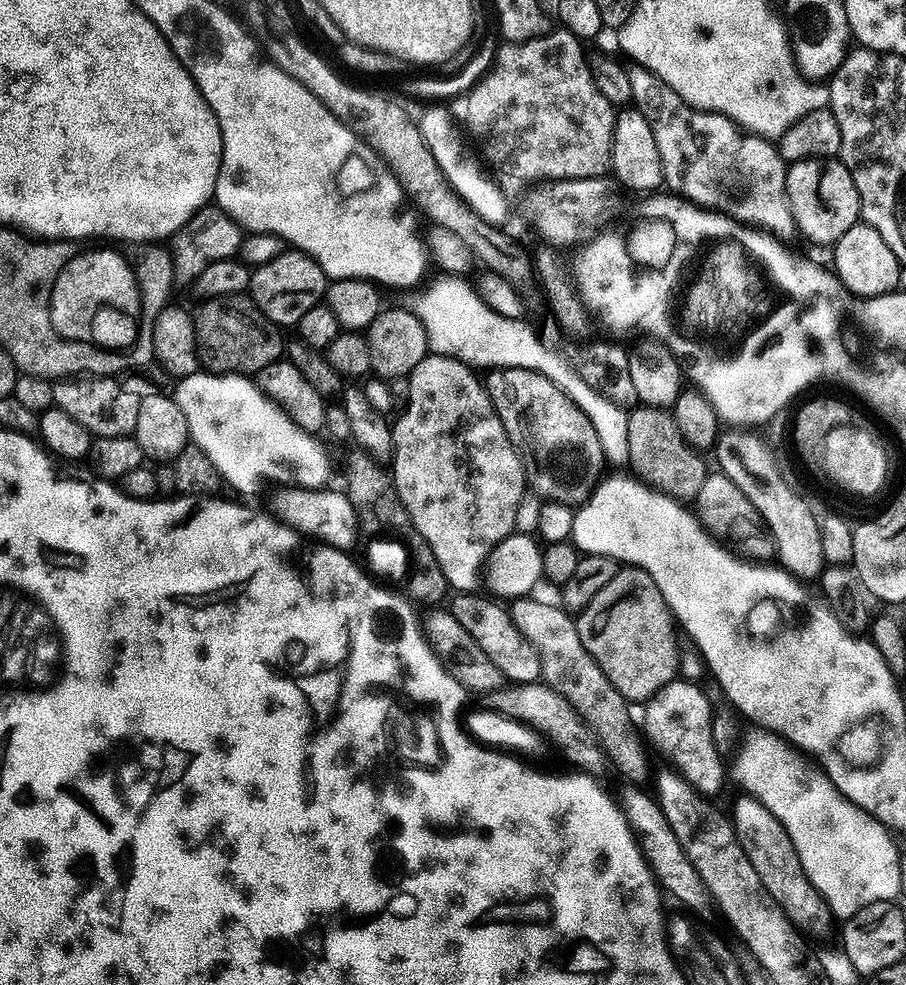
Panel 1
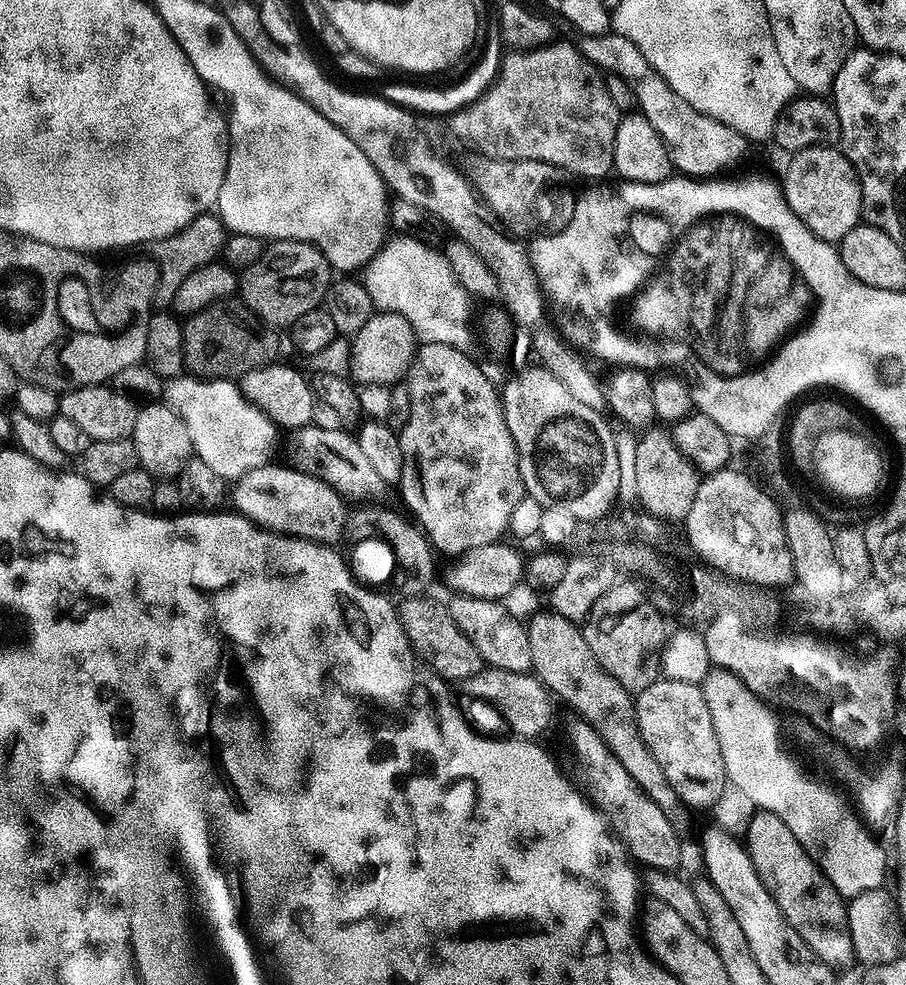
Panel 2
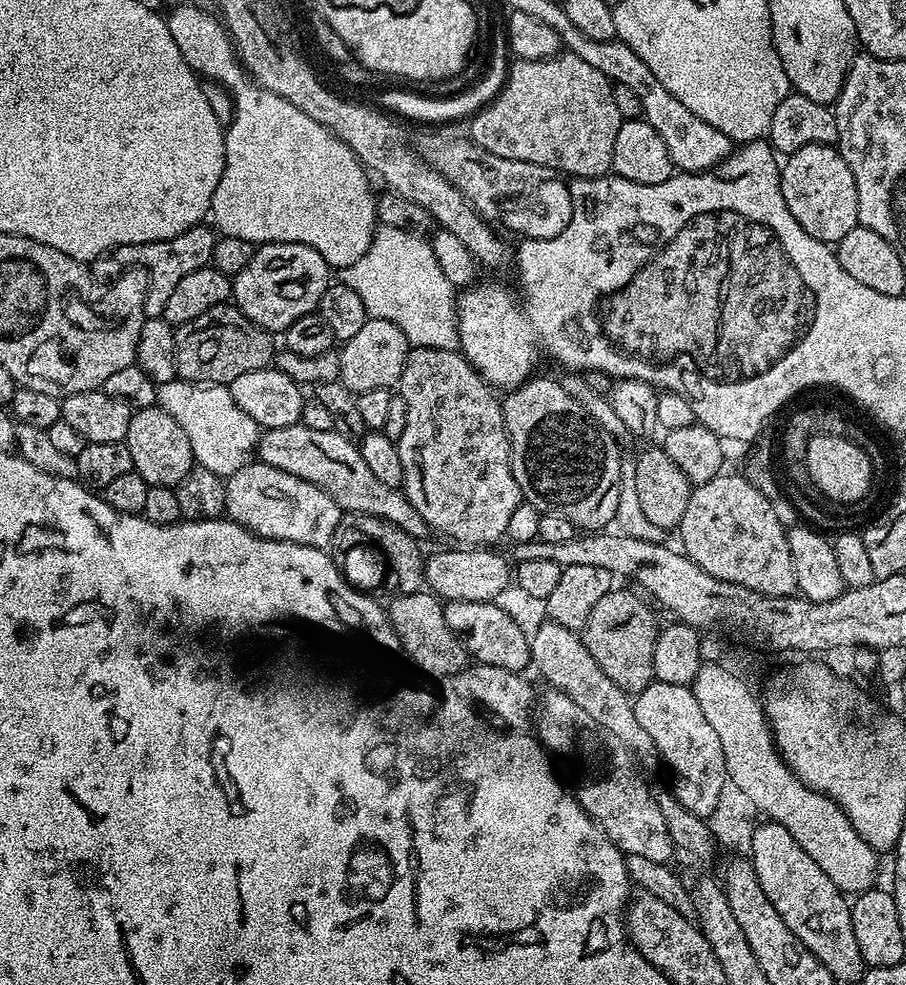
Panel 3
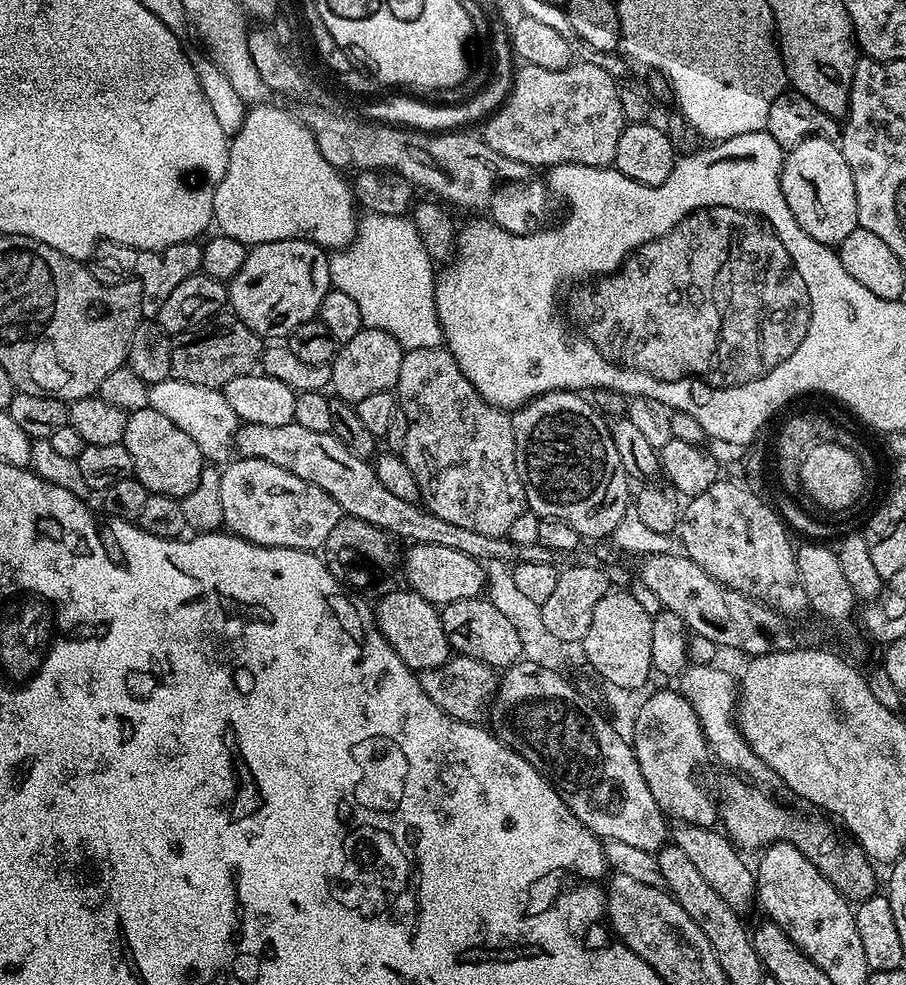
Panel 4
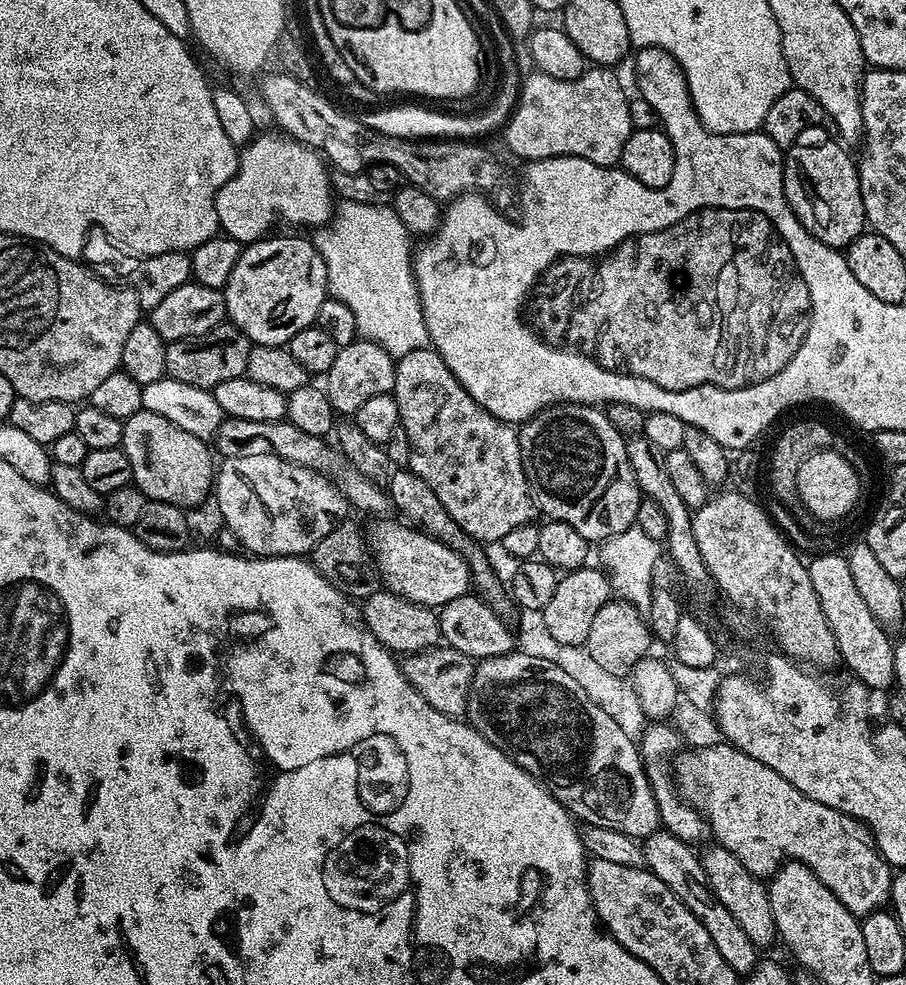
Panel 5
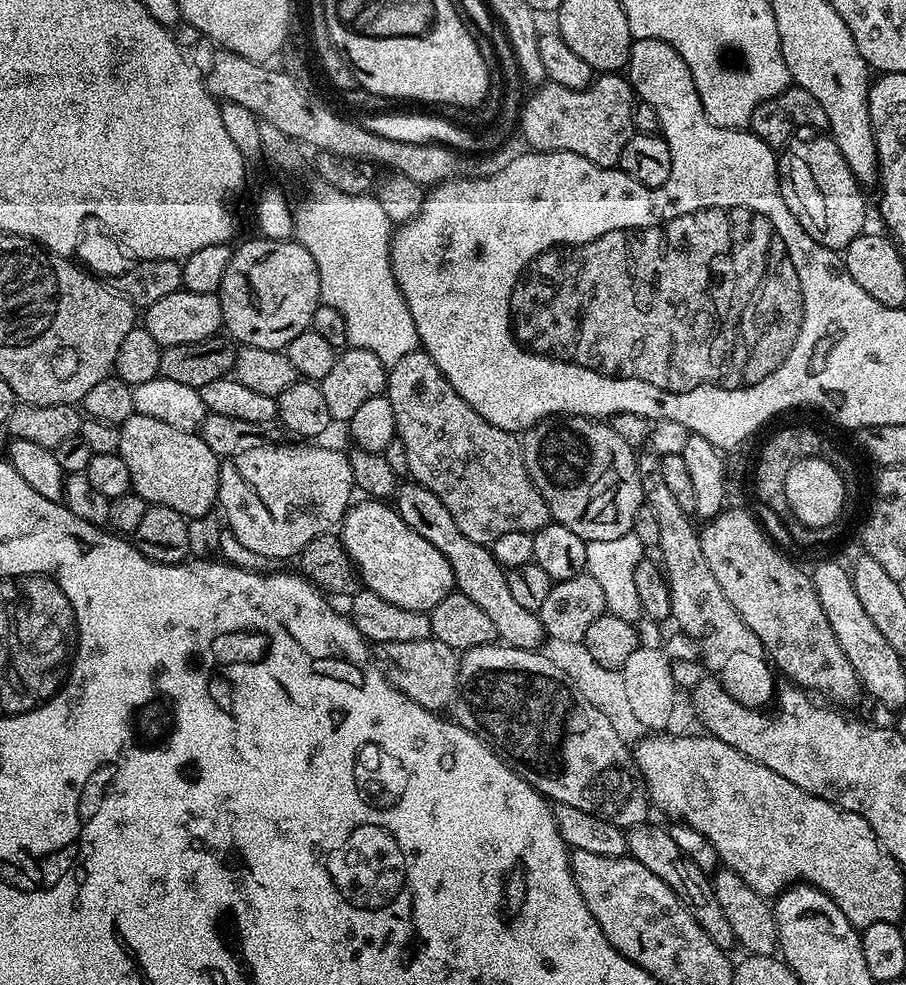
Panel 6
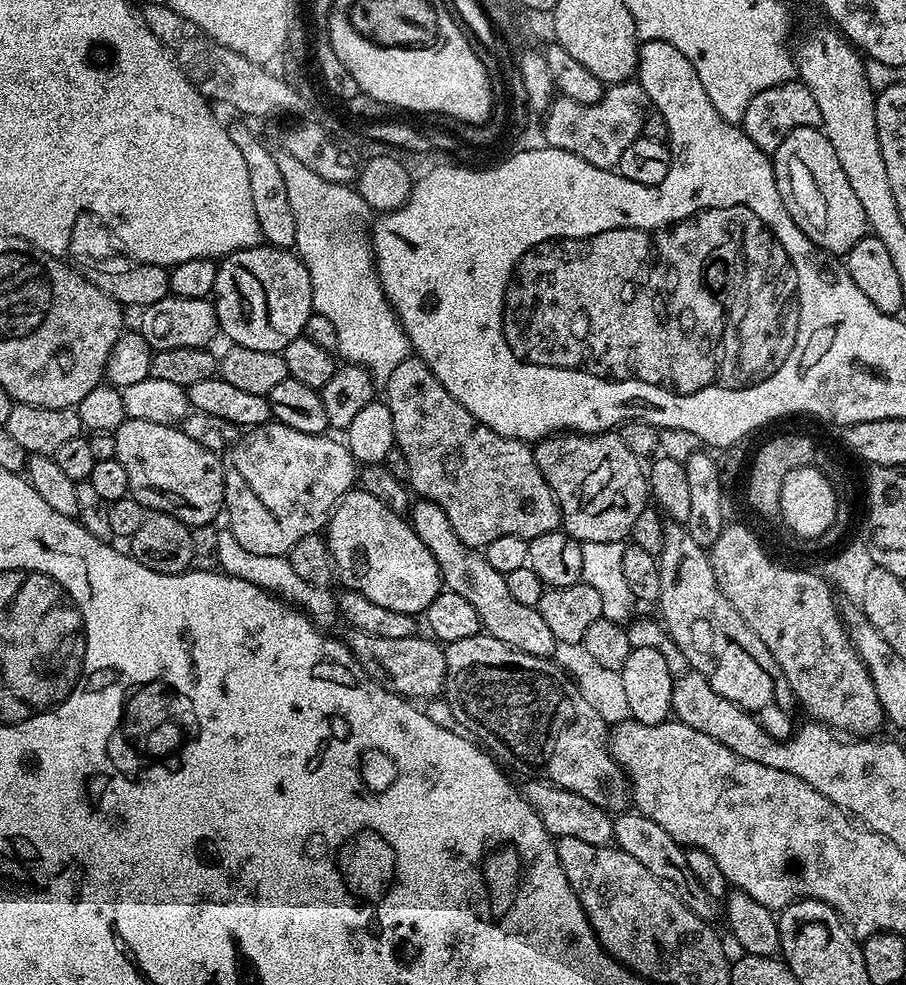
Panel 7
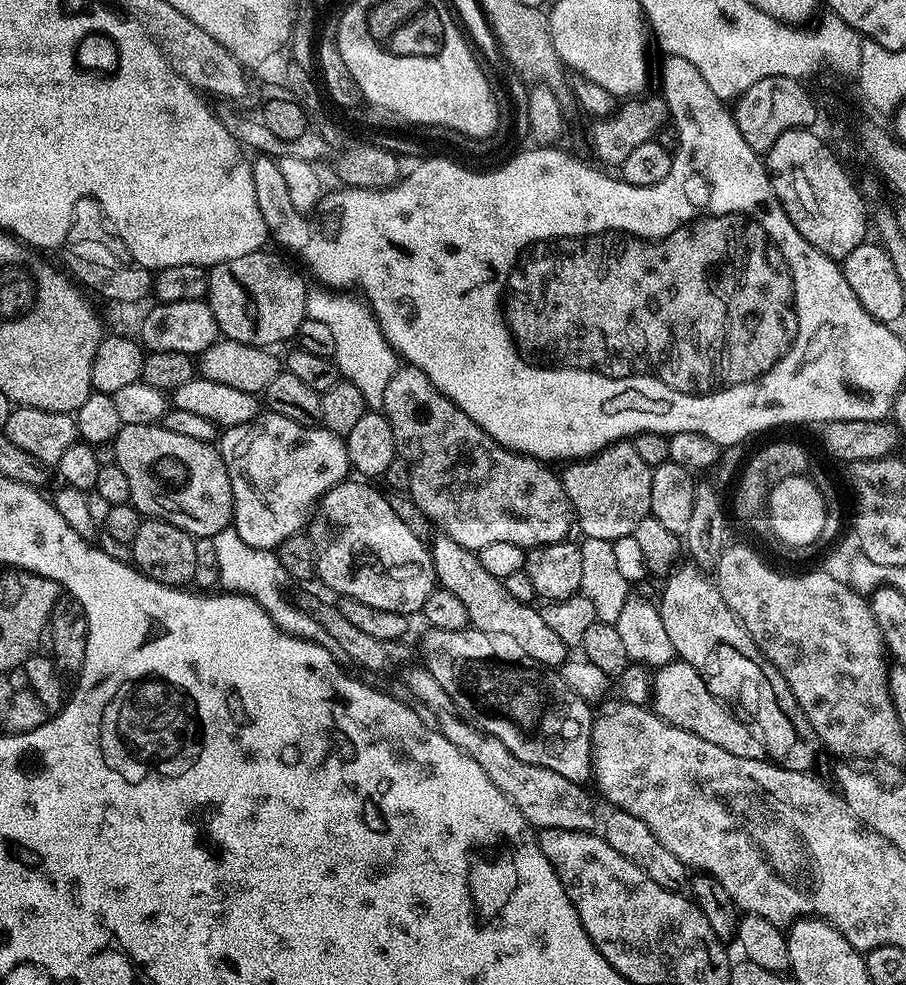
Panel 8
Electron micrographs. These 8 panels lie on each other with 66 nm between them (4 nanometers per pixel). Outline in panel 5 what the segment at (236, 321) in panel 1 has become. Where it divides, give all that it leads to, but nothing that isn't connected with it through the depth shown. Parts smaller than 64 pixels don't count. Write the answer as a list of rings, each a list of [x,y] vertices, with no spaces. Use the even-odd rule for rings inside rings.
[[[231,322],[220,324],[201,336],[189,340],[173,340],[166,350],[165,377],[178,382],[186,382],[186,386],[214,389],[218,382],[226,382],[229,378],[238,378],[246,373],[246,358],[250,358],[253,348],[251,340],[242,334]]]

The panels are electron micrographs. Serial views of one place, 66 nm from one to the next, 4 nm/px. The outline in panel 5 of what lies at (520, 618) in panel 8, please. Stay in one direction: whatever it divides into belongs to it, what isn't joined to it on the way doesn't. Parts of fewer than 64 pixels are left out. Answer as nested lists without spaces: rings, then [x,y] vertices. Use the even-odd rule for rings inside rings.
[[[405,467],[396,468],[388,473],[386,491],[392,500],[393,509],[397,513],[400,511],[399,515],[409,525],[419,528],[421,532],[425,532],[435,540],[440,540],[446,546],[450,546],[450,550],[454,550],[463,558],[472,575],[471,587],[474,589],[475,595],[479,596],[481,600],[488,601],[493,608],[503,609],[504,600],[500,597],[502,585],[496,580],[494,571],[490,568],[484,548],[476,543],[471,536],[464,533],[458,526],[458,522],[454,522],[454,518],[450,518],[450,514],[446,514],[446,508],[442,506],[442,502],[438,502],[434,490],[430,490],[430,486],[426,486],[426,482],[422,482],[422,478],[418,478],[416,472]]]

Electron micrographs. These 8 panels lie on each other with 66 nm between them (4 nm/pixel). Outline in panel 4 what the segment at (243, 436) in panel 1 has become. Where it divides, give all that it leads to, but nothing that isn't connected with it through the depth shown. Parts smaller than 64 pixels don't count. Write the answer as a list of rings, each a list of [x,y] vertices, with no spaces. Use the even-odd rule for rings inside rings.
[[[169,378],[149,387],[148,407],[170,418],[170,422],[174,422],[178,430],[190,434],[190,438],[194,438],[194,443],[198,445],[198,450],[202,450],[205,461],[220,462],[216,460],[229,459],[228,451],[233,451],[238,421],[221,389],[194,386],[194,382]]]

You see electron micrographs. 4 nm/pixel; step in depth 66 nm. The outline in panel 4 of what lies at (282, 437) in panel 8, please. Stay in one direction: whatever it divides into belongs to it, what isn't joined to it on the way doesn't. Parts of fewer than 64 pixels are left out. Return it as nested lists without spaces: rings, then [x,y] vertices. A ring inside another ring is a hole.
[[[236,458],[220,473],[223,527],[234,536],[271,548],[323,549],[342,515],[338,502],[318,486],[274,466],[274,462]]]

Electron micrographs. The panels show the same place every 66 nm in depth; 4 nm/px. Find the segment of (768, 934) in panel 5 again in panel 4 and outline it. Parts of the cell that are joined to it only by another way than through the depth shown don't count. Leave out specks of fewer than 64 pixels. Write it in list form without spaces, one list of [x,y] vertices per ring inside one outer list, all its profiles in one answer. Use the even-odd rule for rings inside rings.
[[[677,823],[671,829],[670,840],[678,846],[678,850],[689,856],[690,862],[694,862],[694,867],[702,873],[702,878],[706,878],[707,884],[721,896],[726,906],[730,906],[730,910],[747,914],[754,908],[757,903],[755,871],[740,857],[741,849],[733,844],[723,831],[715,827],[703,828],[693,824]]]

